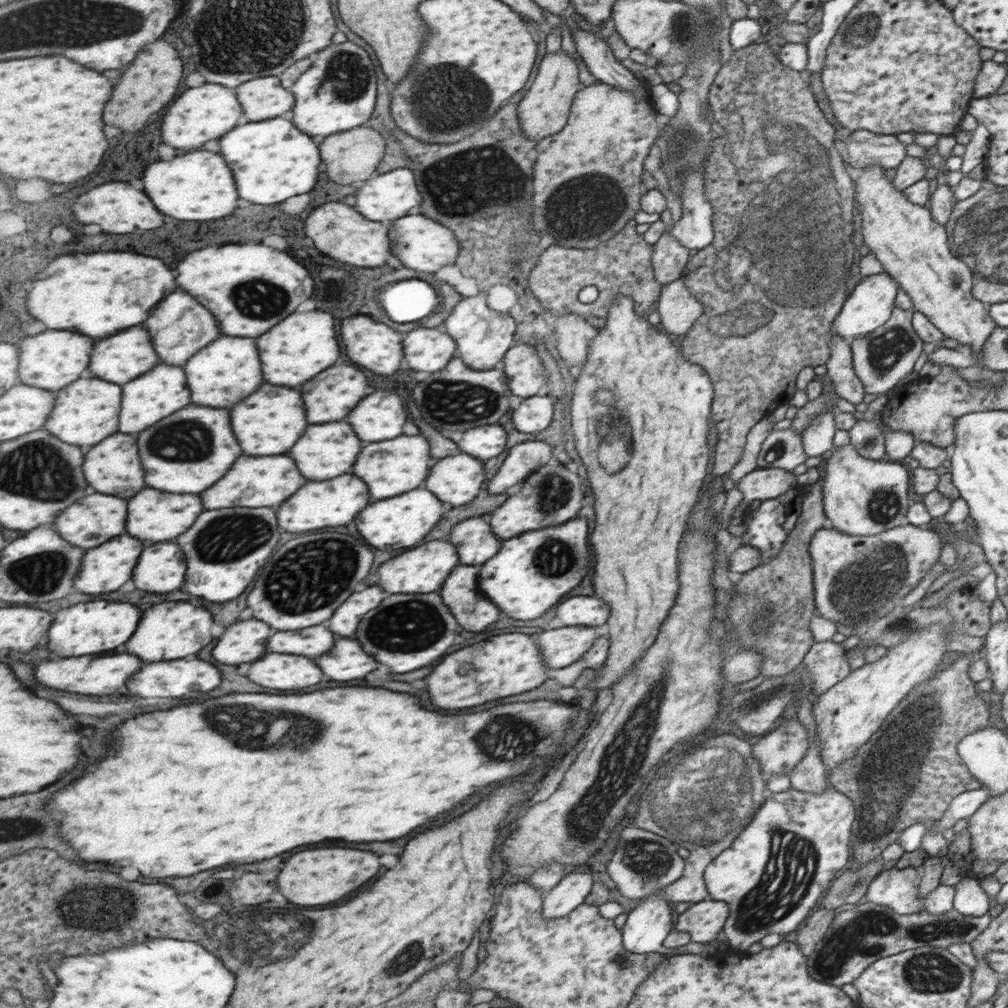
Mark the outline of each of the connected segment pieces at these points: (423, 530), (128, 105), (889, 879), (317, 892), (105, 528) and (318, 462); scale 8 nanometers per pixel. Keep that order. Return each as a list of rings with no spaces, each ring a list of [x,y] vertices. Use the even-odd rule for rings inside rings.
[[[417,488],[409,494],[401,494],[397,498],[389,498],[377,504],[371,504],[365,508],[365,514],[357,518],[357,530],[379,550],[399,550],[399,548],[411,548],[425,540],[429,532],[441,522],[445,514],[445,504],[429,490]]]
[[[169,50],[167,54],[161,52],[161,56],[147,56],[147,52],[141,54],[129,64],[129,70],[121,76],[113,98],[109,100],[109,106],[105,108],[105,124],[113,124],[123,128],[125,132],[137,132],[145,126],[149,126],[149,118],[153,114],[159,114],[169,102],[175,100],[179,92],[179,84],[183,80],[183,60],[179,58],[177,50]]]
[[[915,867],[887,868],[867,887],[862,900],[890,908],[895,914],[913,914],[924,910],[924,898],[917,893],[923,870]]]
[[[317,848],[305,850],[295,854],[279,876],[281,892],[295,904],[303,906],[321,906],[337,902],[357,890],[359,886],[367,884],[377,872],[381,870],[379,856],[365,850],[351,850],[351,848]]]
[[[91,494],[81,498],[81,502],[77,502],[75,506],[71,506],[69,510],[65,510],[59,518],[57,518],[57,532],[69,540],[75,546],[83,546],[83,548],[97,548],[103,542],[119,536],[125,532],[127,526],[127,506],[129,502],[117,496],[109,496],[109,494]]]
[[[329,422],[329,424],[317,424],[317,426],[309,426],[309,430],[305,432],[305,438],[301,438],[301,442],[297,442],[297,446],[293,446],[293,458],[299,466],[299,470],[309,478],[309,480],[331,480],[337,478],[341,474],[349,474],[351,468],[357,462],[359,452],[363,450],[363,442],[359,440],[359,436],[355,434],[353,426],[347,422]]]

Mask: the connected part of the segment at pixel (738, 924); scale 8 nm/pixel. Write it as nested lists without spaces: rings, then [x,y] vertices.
[[[827,785],[816,794],[788,788],[785,792],[771,793],[756,812],[749,826],[745,826],[725,854],[704,870],[704,882],[709,882],[707,898],[726,902],[728,918],[722,930],[728,947],[746,950],[753,942],[759,942],[767,934],[785,935],[799,926],[809,910],[817,904],[819,896],[827,890],[837,872],[849,858],[849,828],[855,820],[853,802],[843,791]]]

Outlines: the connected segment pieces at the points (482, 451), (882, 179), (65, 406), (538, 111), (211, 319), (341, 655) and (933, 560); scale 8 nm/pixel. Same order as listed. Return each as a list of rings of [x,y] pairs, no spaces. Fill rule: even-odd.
[[[481,426],[481,428],[467,430],[459,446],[463,452],[475,458],[489,460],[505,452],[507,440],[509,440],[509,434],[505,432],[503,426]]]
[[[876,164],[853,168],[857,186],[857,212],[861,220],[861,240],[869,252],[880,262],[882,269],[894,278],[899,288],[910,298],[913,310],[924,314],[929,322],[946,338],[957,341],[958,345],[971,347],[974,353],[983,352],[983,346],[997,328],[995,321],[989,315],[989,305],[982,303],[973,296],[975,286],[980,275],[975,272],[972,259],[965,259],[953,254],[952,245],[948,239],[948,229],[937,223],[931,215],[929,206],[917,206],[897,191],[893,181],[889,181],[889,174]]]
[[[81,378],[79,382],[73,382],[73,386],[67,386],[67,390],[61,390],[57,394],[53,418],[49,418],[45,428],[51,430],[51,434],[59,436],[63,442],[75,446],[97,446],[111,434],[119,432],[121,400],[123,400],[121,386],[105,382],[101,378]]]
[[[561,50],[553,54],[547,53],[532,86],[522,98],[521,104],[518,104],[518,117],[521,118],[525,134],[529,138],[533,137],[534,141],[541,142],[544,138],[561,133],[569,123],[576,95],[582,89],[579,64],[575,62],[575,58]]]
[[[175,292],[165,302],[161,302],[149,322],[145,322],[145,328],[149,328],[149,332],[153,334],[153,344],[157,346],[161,360],[173,366],[185,366],[199,350],[221,338],[217,318],[209,314],[209,310],[199,304],[189,292]]]
[[[351,638],[337,640],[337,646],[317,664],[333,680],[359,680],[379,666],[379,662],[363,650],[363,644]]]
[[[924,525],[897,526],[880,534],[861,537],[844,534],[835,527],[821,527],[809,542],[814,606],[819,617],[853,628],[867,623],[873,612],[885,617],[906,594],[913,594],[925,575],[941,563],[941,534]]]

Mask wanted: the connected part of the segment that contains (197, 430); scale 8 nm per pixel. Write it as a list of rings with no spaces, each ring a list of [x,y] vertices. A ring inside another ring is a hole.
[[[195,404],[145,430],[145,434],[139,436],[139,446],[149,486],[175,494],[205,492],[243,456],[231,426],[231,412]],[[195,454],[199,454],[199,460],[191,460]]]

